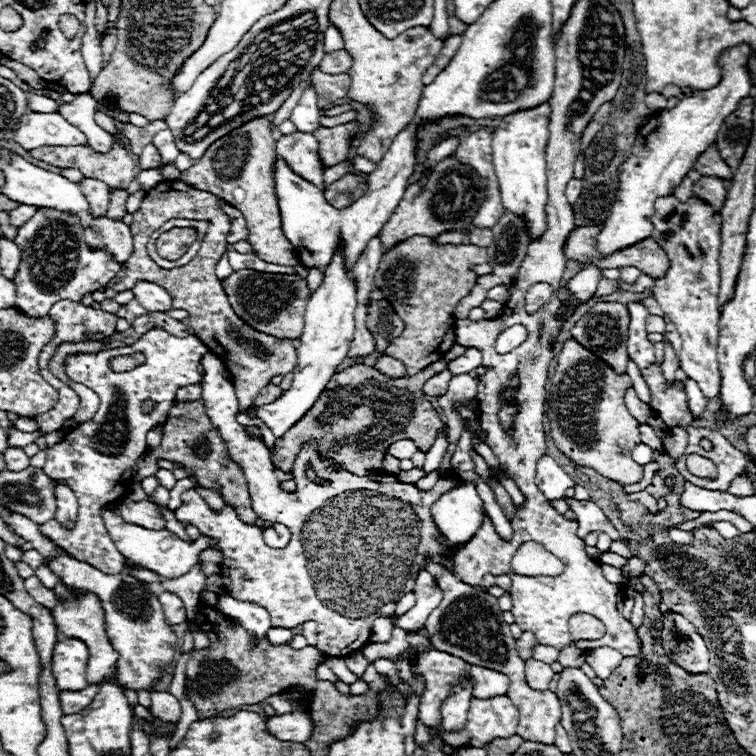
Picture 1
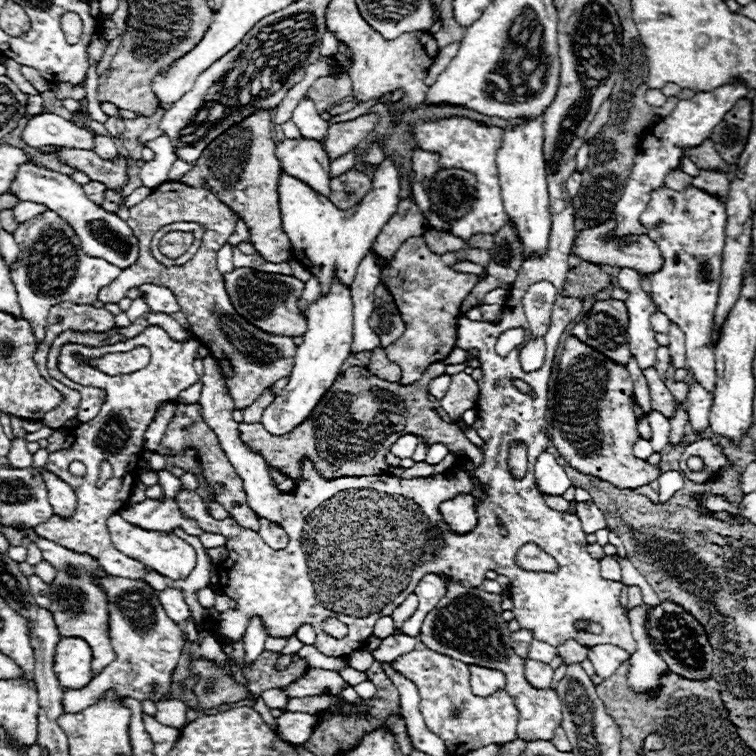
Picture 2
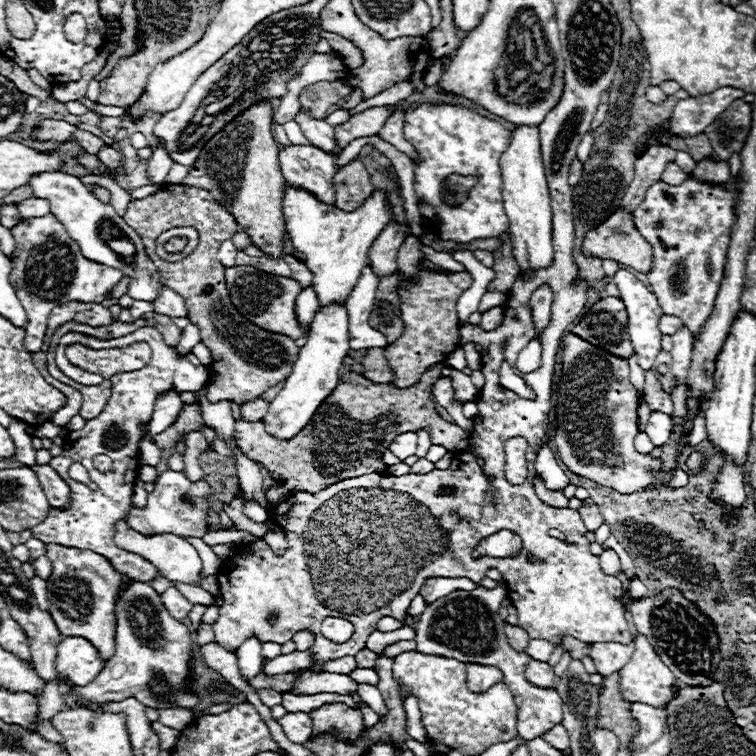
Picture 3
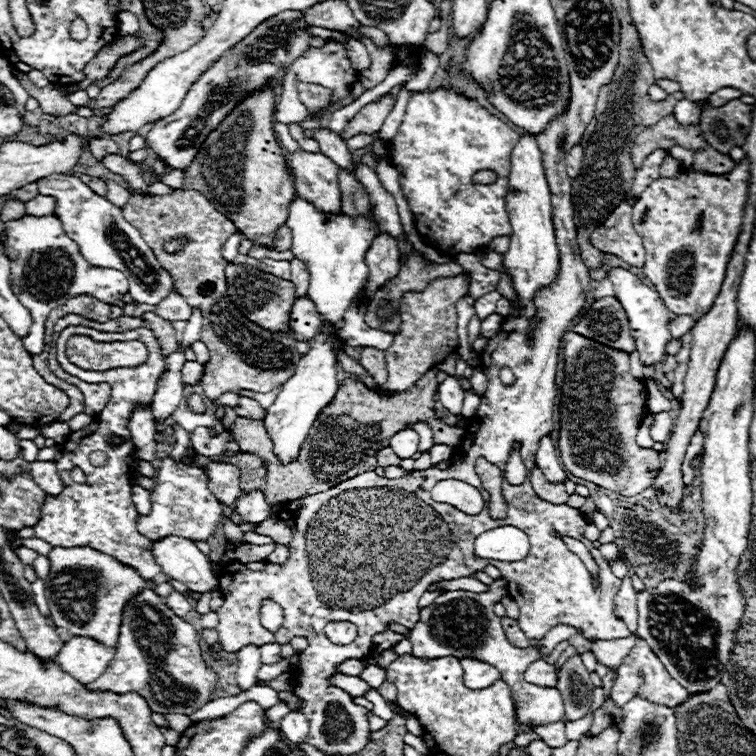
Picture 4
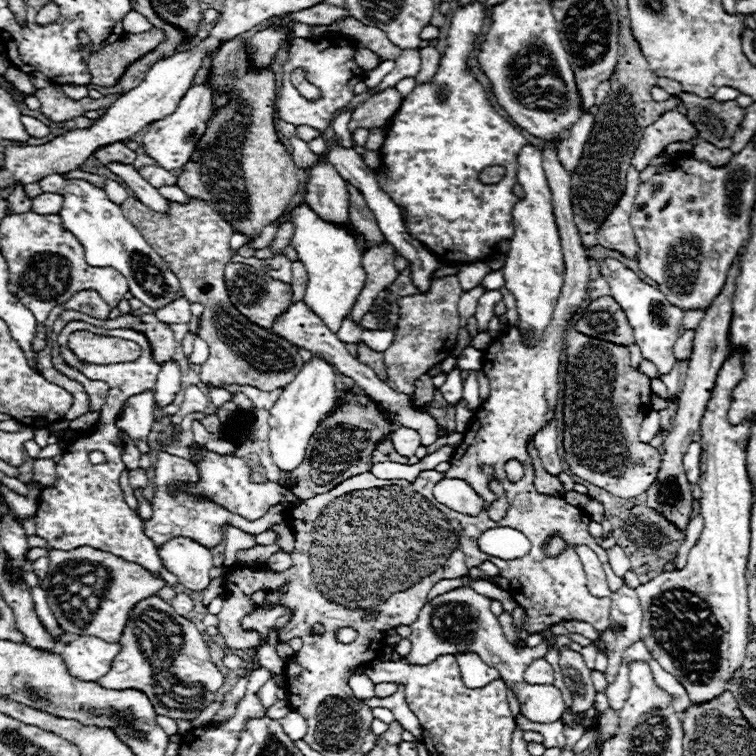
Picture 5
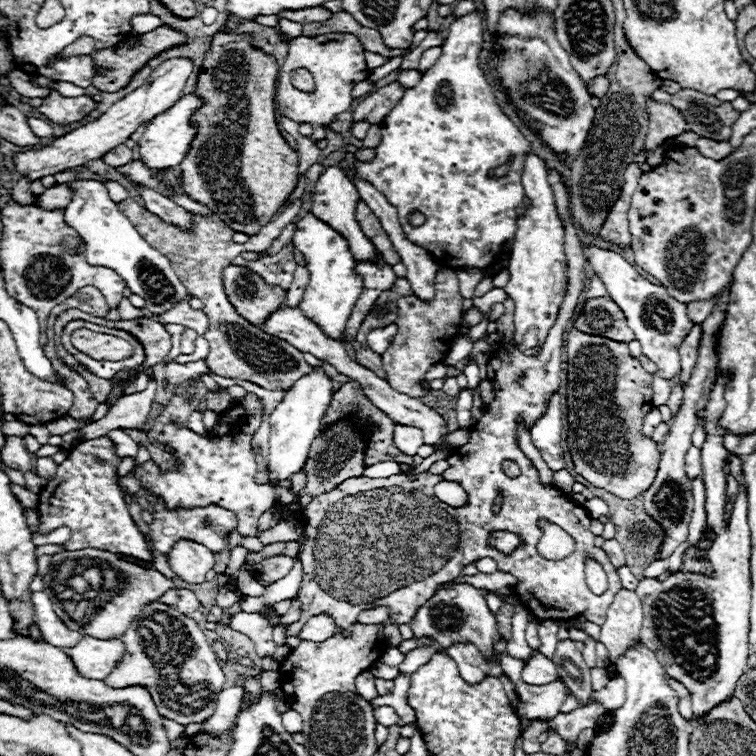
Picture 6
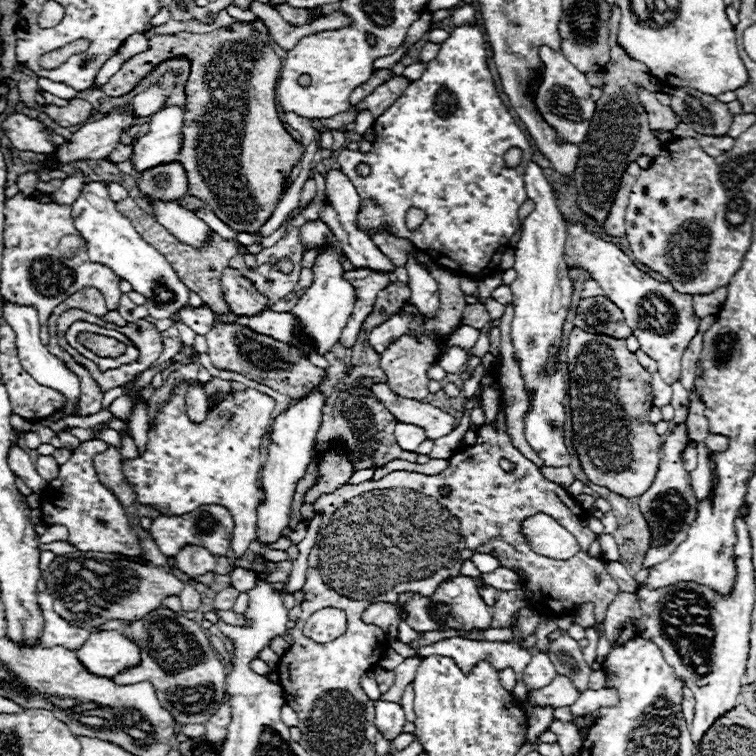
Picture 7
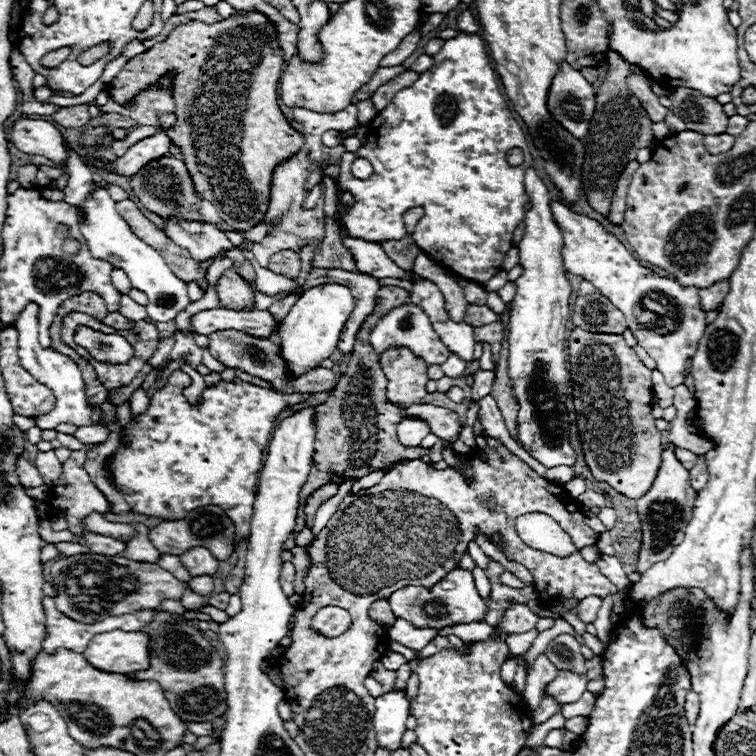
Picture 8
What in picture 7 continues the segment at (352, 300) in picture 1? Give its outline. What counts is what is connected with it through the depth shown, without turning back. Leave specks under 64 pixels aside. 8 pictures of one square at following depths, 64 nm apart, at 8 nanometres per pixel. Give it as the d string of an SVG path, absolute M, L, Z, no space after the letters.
M310 390L296 404L288 406L282 414L278 414L272 422L268 460L264 464L262 480L260 480L260 486L266 490L266 502L258 508L258 540L264 544L276 542L280 538L280 530L290 524L292 494L296 482L304 476L312 460L312 448L316 444L316 434L320 428L320 416L324 404L326 404L326 396L320 390Z

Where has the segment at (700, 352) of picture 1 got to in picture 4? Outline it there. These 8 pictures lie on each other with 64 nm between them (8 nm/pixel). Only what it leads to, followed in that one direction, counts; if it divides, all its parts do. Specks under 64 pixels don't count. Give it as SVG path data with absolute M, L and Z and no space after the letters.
M746 158L726 176L694 172L694 168L690 166L684 168L684 172L674 180L658 178L656 182L652 182L652 186L644 190L640 202L636 202L632 212L632 224L646 248L644 274L656 286L656 292L674 314L688 314L694 322L698 322L712 308L726 276L726 264L732 256L732 246L740 234L748 178L750 172Z

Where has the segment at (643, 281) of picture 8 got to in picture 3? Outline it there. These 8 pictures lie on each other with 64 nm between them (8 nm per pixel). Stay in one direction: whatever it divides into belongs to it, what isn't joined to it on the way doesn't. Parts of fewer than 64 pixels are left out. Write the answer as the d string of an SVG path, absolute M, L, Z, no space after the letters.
M618 270L616 276L614 276L614 282L622 294L622 302L628 310L628 334L630 334L630 342L632 342L632 348L634 348L634 354L638 356L638 364L644 368L644 370L650 370L654 366L654 360L656 360L656 354L662 350L660 346L660 330L658 330L658 318L664 314L656 296L652 292L648 292L644 288L644 284L628 270Z

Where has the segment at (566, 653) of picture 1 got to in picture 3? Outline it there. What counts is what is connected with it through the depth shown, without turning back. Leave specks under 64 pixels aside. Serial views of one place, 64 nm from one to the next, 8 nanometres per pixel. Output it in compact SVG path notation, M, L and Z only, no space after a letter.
M564 638L562 648L564 648L564 652L568 652L568 654L570 654L570 658L572 658L572 660L582 660L584 656L588 656L588 654L590 654L590 646L588 646L586 642L576 640L576 638Z

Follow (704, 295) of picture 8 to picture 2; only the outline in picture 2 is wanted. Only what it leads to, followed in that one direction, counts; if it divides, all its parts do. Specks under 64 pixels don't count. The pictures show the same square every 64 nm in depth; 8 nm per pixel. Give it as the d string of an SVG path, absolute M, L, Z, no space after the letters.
M656 312L656 314L652 314L652 318L650 318L650 324L652 324L652 330L654 330L654 332L662 332L662 334L666 334L672 322L666 318L666 314L662 314L662 312Z

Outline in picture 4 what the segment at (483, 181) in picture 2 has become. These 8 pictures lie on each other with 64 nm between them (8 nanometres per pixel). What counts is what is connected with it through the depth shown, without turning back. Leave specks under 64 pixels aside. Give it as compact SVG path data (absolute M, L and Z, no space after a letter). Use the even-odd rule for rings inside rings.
M440 88L440 90L436 90L436 92L422 92L422 94L420 94L420 92L414 92L414 94L410 96L410 102L408 102L408 108L406 108L406 114L404 114L404 120L402 120L402 124L400 124L400 132L398 132L398 136L390 142L390 160L392 160L392 164L394 164L396 168L402 166L402 168L406 170L406 174L400 176L402 192L404 192L404 196L406 196L406 200L408 200L412 212L416 214L416 228L418 228L420 236L432 240L432 242L428 242L428 244L432 244L434 248L438 248L440 252L446 252L446 254L450 254L450 256L456 256L456 254L462 254L462 252L474 254L478 248L484 248L492 238L496 238L496 236L510 236L510 234L512 234L512 226L510 226L510 218L508 218L508 212L506 212L504 196L506 196L506 186L508 186L510 152L512 152L512 148L516 146L518 138L520 138L520 134L516 134L514 130L510 130L500 118L488 114L484 108L478 106L478 102L466 100L464 96L460 96L460 94L452 92L452 90L442 90L442 88ZM480 170L492 170L492 172L496 172L496 176L498 176L496 182L492 182L492 184L474 184L474 182L472 182L472 176L474 176L476 172L480 172Z

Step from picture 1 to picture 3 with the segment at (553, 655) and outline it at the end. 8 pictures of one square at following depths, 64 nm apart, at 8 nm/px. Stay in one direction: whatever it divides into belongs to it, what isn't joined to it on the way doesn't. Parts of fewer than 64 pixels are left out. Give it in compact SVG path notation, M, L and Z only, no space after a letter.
M531 639L526 649L526 653L533 659L547 662L554 650L554 644L542 639Z

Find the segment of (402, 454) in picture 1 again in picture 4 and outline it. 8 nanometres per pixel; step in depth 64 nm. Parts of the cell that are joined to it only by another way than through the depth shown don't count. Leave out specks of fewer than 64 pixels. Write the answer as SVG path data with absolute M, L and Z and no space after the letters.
M408 428L408 430L400 430L400 434L390 438L390 448L396 452L398 458L412 458L418 452L418 434Z

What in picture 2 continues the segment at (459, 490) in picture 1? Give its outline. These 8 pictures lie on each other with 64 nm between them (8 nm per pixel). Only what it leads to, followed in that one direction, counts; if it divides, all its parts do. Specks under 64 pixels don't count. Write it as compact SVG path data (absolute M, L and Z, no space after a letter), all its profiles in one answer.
M458 494L456 498L444 500L438 506L438 512L442 516L442 522L448 524L448 528L456 534L468 534L476 528L476 508L474 508L474 496L472 494Z

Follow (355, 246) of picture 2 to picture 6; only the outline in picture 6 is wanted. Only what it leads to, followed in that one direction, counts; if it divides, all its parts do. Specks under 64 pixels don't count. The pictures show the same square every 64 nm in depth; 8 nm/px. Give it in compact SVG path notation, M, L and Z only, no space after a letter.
M306 214L296 222L296 234L292 238L292 244L298 252L304 254L306 268L310 272L310 284L304 292L304 298L300 302L300 308L308 318L316 320L318 326L330 336L340 338L344 332L346 320L352 314L352 308L360 296L362 290L362 276L354 274L356 258L350 252L348 240L340 236L332 226L318 220L314 214Z

